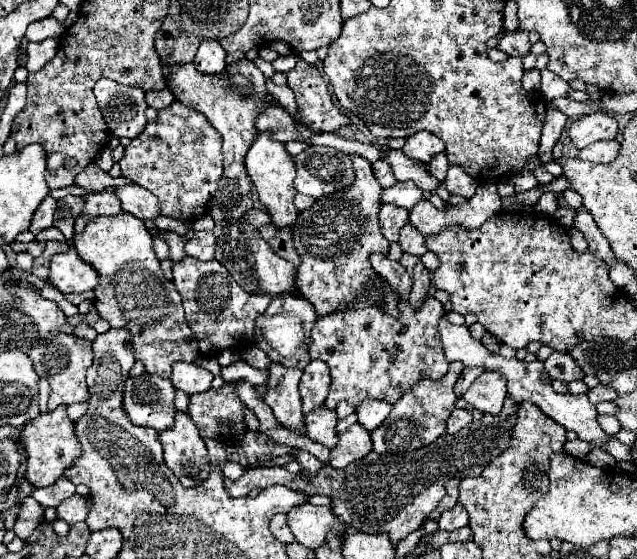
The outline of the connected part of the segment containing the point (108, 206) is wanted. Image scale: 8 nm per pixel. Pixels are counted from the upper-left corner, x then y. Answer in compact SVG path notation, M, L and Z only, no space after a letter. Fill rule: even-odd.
M112 188L94 192L94 194L86 194L83 197L86 200L86 204L82 214L76 218L74 224L75 234L80 233L91 218L98 216L118 216L122 212L120 200L112 194Z

